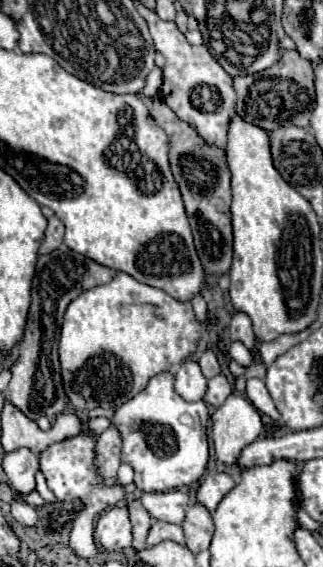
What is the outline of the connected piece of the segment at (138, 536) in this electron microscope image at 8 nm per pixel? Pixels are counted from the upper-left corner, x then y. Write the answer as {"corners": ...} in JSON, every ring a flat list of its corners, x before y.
{"corners":[[131,501,129,511,131,511,131,523,133,523,133,547,143,549,147,531,153,523,153,517,145,511,145,507,141,507,139,501]]}

